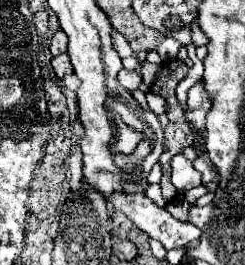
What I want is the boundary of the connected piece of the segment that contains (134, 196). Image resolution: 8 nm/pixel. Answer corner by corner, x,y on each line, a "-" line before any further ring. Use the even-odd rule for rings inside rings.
114,191
108,201
114,209
120,209
138,229
158,239
166,249
180,247
180,241
196,241
202,231
190,223
174,219
166,209
154,205
144,193
120,193

